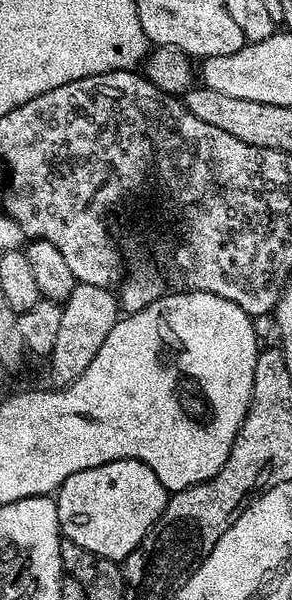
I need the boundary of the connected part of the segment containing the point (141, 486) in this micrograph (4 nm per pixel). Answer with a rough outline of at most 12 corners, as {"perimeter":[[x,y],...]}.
{"perimeter":[[139,459],[72,473],[65,538],[125,561],[168,492]]}

